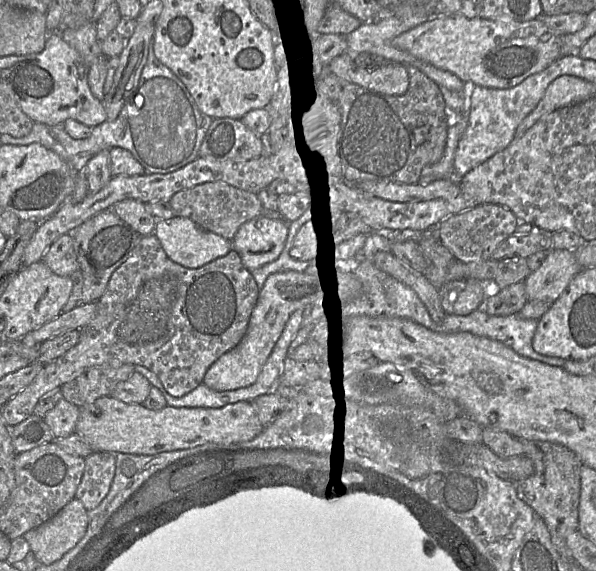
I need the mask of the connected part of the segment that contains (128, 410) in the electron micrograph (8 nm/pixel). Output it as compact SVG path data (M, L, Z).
M102 396L80 408L75 433L82 436L94 451L152 455L166 451L192 448L205 443L237 443L249 441L264 429L251 401L240 401L220 408L171 407L152 410L143 404L126 403L112 396Z

